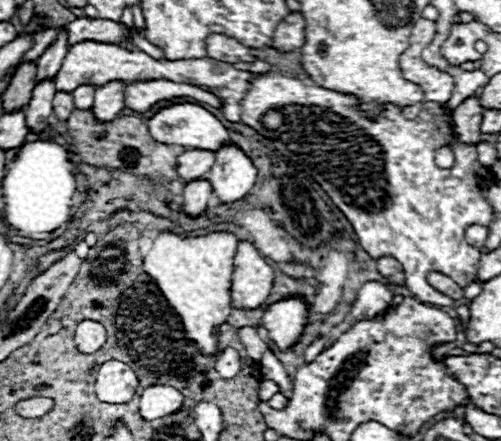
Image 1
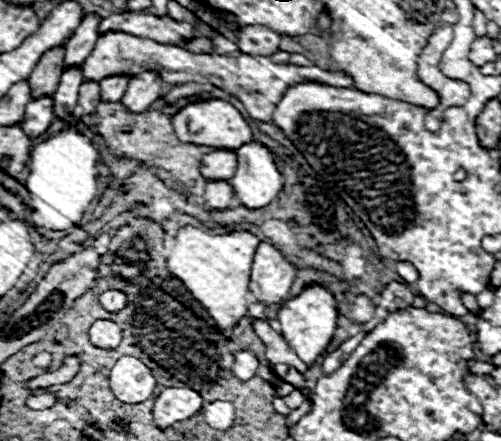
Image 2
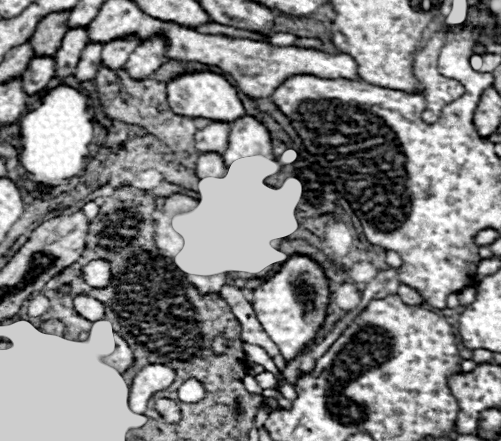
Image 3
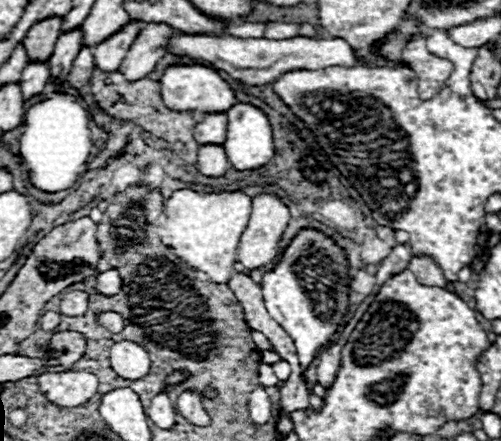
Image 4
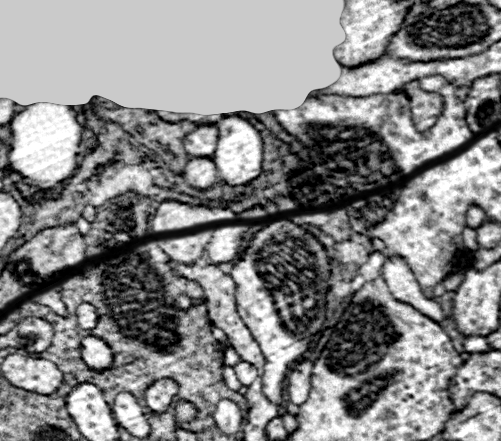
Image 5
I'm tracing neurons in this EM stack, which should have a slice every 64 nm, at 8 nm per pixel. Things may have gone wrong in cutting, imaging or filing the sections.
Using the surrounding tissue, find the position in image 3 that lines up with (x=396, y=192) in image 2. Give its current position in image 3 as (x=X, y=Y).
(x=386, y=184)

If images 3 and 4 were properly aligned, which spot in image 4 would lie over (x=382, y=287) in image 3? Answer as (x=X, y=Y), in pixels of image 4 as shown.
(x=394, y=269)

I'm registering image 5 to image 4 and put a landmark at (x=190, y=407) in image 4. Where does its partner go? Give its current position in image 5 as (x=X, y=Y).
(x=158, y=410)

